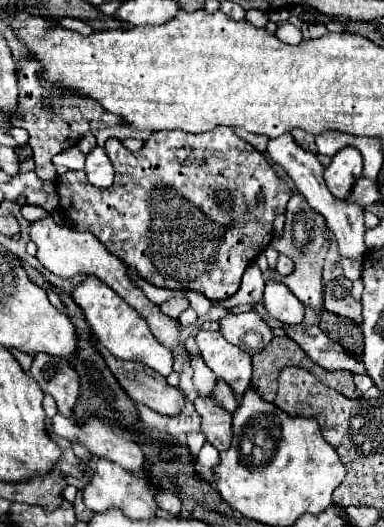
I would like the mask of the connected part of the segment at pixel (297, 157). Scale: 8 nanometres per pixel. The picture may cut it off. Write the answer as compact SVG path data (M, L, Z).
M282 134L278 138L270 138L268 140L267 155L272 158L272 162L276 162L294 182L296 190L300 194L304 194L306 202L326 218L326 224L328 228L334 232L336 236L336 242L338 242L338 250L340 250L340 256L346 256L350 260L362 260L364 254L366 254L366 244L364 244L364 218L362 218L362 206L358 204L348 204L344 200L338 200L334 198L326 184L324 184L324 166L320 164L318 156L314 152L308 152L304 150L294 138L292 134Z

